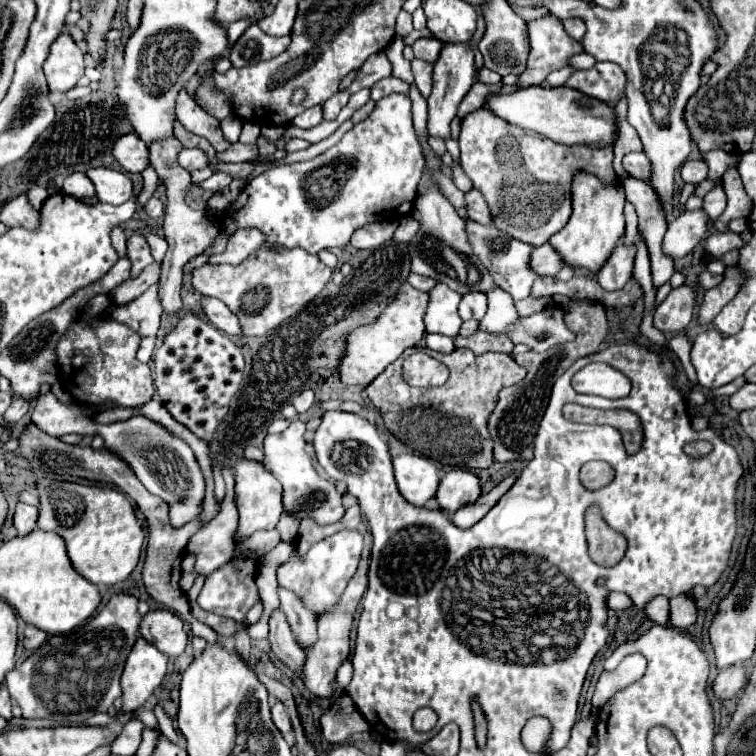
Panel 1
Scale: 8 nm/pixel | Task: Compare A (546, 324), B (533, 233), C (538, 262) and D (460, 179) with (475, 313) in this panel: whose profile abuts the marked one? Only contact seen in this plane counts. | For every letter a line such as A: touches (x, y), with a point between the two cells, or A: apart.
A: touches (486, 306)
B: apart
C: apart
D: apart

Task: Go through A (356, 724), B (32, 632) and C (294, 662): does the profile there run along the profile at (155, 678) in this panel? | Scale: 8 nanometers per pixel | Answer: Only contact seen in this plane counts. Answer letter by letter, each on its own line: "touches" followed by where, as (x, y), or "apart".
A: apart
B: apart
C: apart

